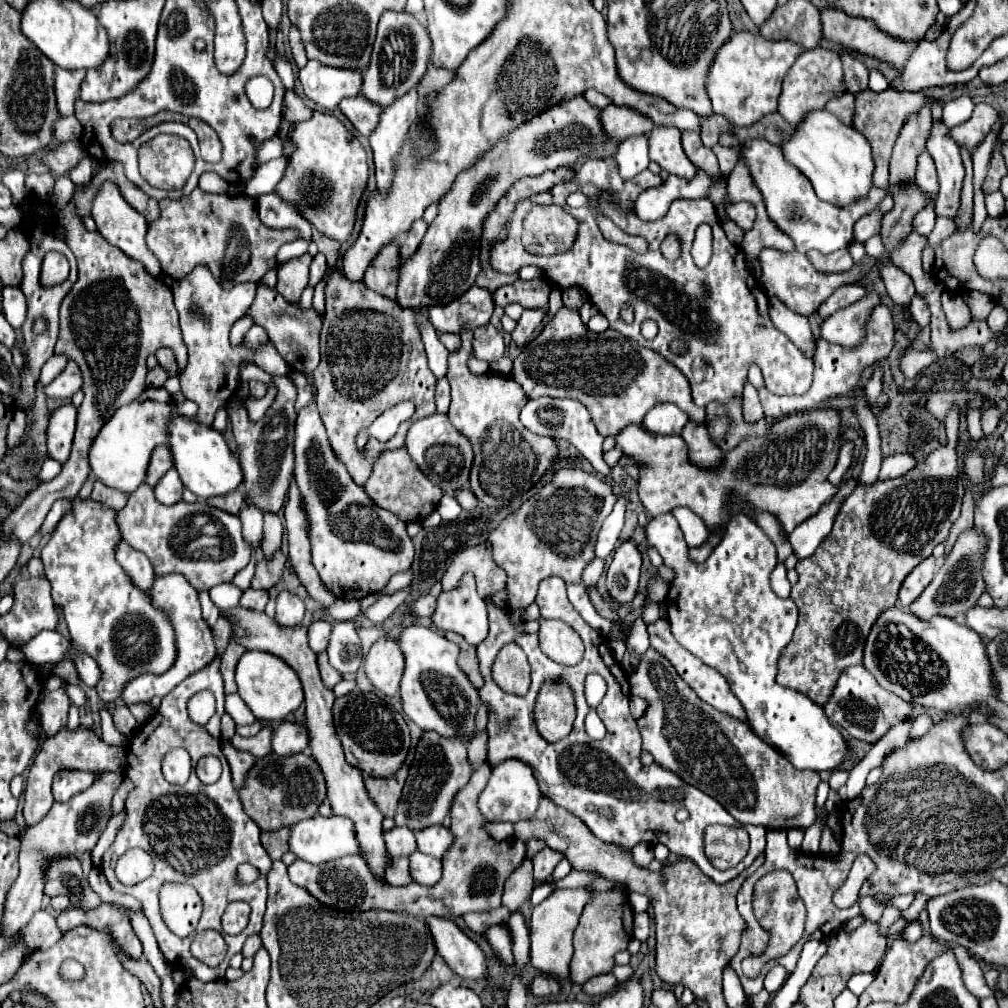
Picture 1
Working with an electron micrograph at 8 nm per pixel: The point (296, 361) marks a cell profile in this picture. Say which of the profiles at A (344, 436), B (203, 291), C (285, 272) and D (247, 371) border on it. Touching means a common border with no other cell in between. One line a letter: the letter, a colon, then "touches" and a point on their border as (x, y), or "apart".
A: touches (319, 346)
B: touches (280, 354)
C: touches (281, 294)
D: apart

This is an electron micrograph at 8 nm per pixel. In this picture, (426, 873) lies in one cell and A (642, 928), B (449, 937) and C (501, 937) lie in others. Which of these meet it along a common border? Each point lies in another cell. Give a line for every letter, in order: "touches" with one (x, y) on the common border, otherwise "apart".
A: apart
B: apart
C: apart

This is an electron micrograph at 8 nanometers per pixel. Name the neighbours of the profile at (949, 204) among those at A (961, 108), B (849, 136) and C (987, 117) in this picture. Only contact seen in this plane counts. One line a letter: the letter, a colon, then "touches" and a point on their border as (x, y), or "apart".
A: touches (945, 125)
B: apart
C: touches (953, 139)

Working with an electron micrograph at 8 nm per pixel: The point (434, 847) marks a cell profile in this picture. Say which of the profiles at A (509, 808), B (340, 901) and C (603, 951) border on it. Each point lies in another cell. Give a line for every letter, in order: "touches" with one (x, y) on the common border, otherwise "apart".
A: apart
B: touches (452, 843)
C: apart

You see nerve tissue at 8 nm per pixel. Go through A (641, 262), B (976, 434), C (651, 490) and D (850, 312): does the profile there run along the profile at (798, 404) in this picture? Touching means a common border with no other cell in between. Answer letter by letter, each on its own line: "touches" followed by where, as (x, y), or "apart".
A: touches (794, 395)
B: apart
C: touches (795, 411)
D: touches (863, 338)

